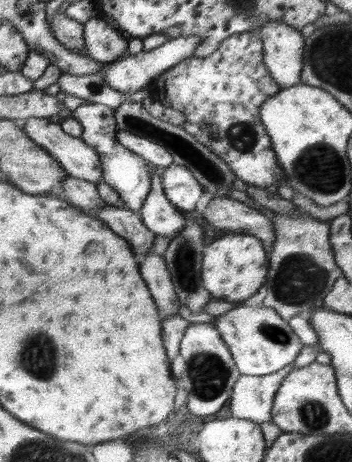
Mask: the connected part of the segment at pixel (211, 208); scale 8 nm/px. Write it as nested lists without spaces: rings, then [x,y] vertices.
[[[213,197],[203,212],[209,224],[233,233],[247,233],[262,240],[267,256],[275,244],[273,223],[265,214],[231,198]]]

